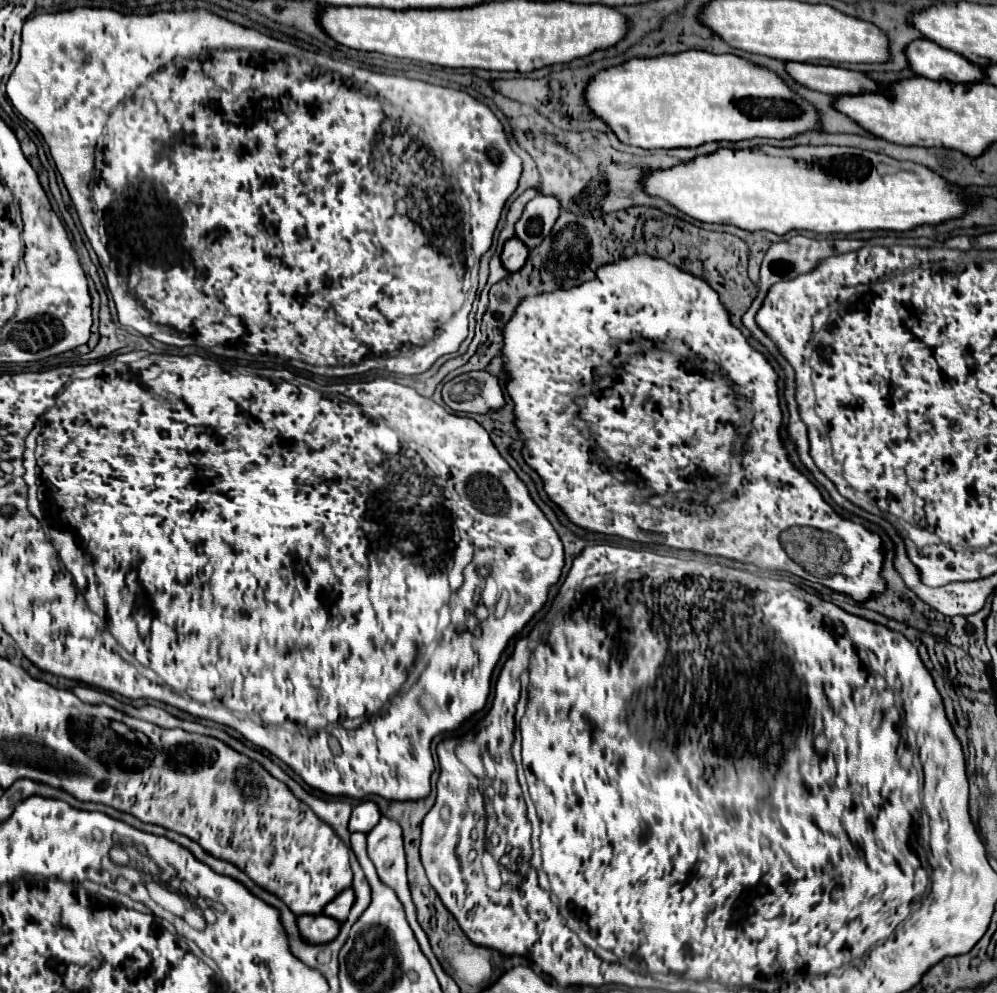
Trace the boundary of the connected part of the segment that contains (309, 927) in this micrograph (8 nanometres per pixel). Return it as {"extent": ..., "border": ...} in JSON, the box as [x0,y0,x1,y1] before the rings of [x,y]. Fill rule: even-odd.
{"extent":[298,914,340,942],"border":[[[302,914],[298,916],[298,926],[308,942],[330,942],[340,932],[340,922],[326,914]]]}

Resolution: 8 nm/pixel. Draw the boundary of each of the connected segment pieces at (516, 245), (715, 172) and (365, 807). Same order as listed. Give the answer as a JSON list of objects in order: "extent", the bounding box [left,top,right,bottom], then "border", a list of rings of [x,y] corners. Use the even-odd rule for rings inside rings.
[{"extent":[500,238,528,272],"border":[[[510,238],[504,244],[504,250],[500,254],[500,260],[502,260],[502,266],[508,272],[516,272],[516,270],[520,270],[524,266],[526,256],[528,256],[528,248],[518,238]]]},{"extent":[642,144,968,234],"border":[[[762,144],[748,150],[718,148],[712,154],[696,156],[678,166],[646,172],[642,178],[642,190],[652,198],[662,198],[700,222],[732,224],[742,230],[770,230],[774,234],[786,234],[790,230],[814,230],[820,234],[850,234],[858,230],[904,232],[920,224],[940,224],[962,216],[964,198],[968,196],[960,190],[952,190],[944,178],[914,162],[898,162],[886,154],[860,148],[810,144],[790,148]]]},{"extent":[350,800,380,832],"border":[[[368,800],[368,802],[362,802],[358,804],[354,810],[352,810],[352,818],[350,818],[350,832],[370,832],[376,822],[380,820],[380,810],[378,810],[378,804]]]}]

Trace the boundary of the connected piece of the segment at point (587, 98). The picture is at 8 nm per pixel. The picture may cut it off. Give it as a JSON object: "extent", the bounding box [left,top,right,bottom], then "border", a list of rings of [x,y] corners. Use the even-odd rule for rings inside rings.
{"extent":[584,50,818,150],"border":[[[686,50],[686,52],[678,52],[678,54],[660,54],[654,58],[630,58],[618,66],[610,66],[610,68],[602,68],[594,78],[590,78],[590,82],[584,88],[584,104],[592,110],[592,114],[596,118],[600,118],[622,144],[630,144],[630,146],[638,146],[644,150],[658,150],[658,148],[682,148],[682,146],[700,146],[704,142],[714,142],[714,140],[730,140],[730,142],[738,142],[738,140],[748,140],[748,138],[790,138],[796,136],[800,132],[806,130],[818,130],[818,114],[816,110],[802,98],[798,98],[794,92],[788,90],[788,86],[784,84],[782,78],[778,78],[776,74],[772,74],[766,68],[754,66],[750,62],[746,62],[744,58],[738,58],[734,54],[708,54],[704,50]]]}

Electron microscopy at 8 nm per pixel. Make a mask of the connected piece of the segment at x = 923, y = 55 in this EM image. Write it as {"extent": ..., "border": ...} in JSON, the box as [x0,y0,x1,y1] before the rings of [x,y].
{"extent":[904,38,980,82],"border":[[[924,38],[910,42],[904,54],[908,66],[918,76],[948,82],[980,82],[980,66],[972,66],[972,62],[960,58],[960,54],[952,54]]]}

